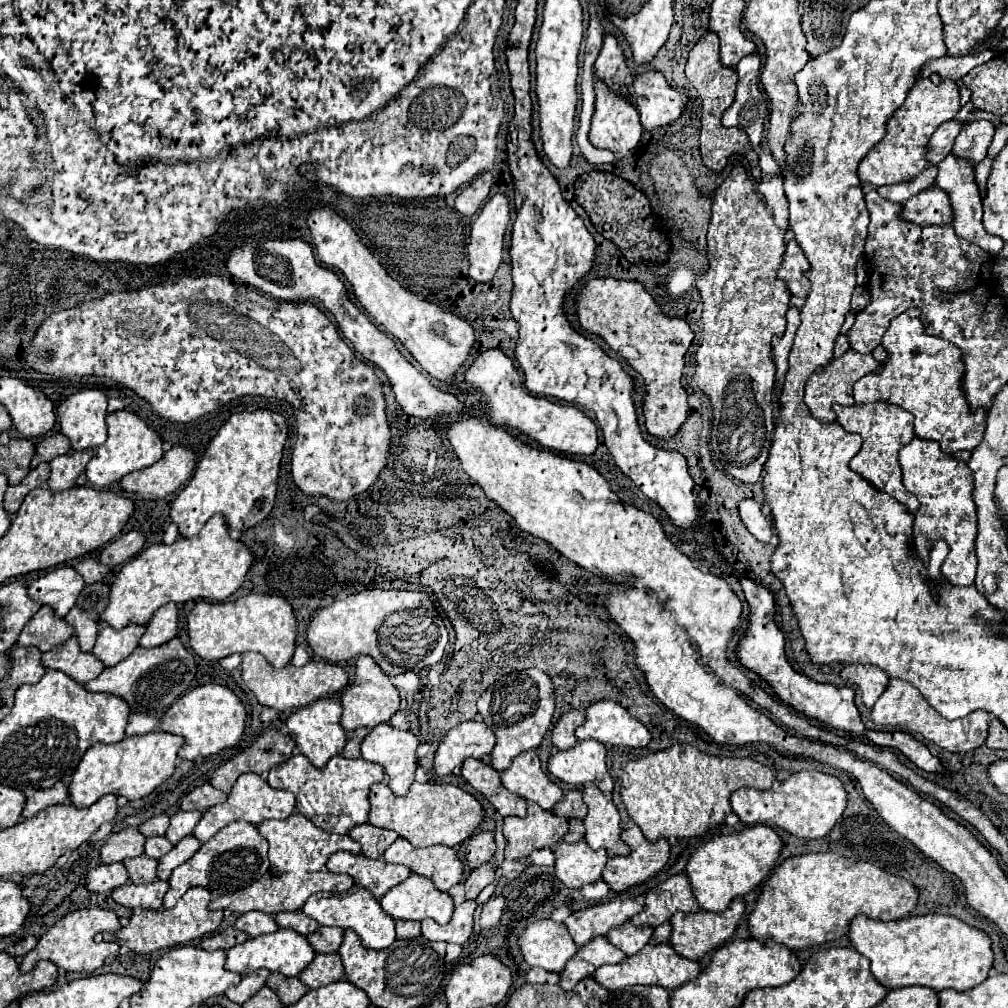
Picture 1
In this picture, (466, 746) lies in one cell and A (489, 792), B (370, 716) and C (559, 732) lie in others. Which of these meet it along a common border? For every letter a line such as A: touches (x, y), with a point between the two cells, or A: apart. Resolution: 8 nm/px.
A: touches (469, 758)
B: apart
C: apart

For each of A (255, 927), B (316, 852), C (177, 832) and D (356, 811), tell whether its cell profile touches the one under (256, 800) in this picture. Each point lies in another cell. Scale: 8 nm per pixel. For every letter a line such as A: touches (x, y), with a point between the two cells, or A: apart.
A: apart
B: touches (276, 819)
C: touches (196, 823)
D: touches (282, 789)

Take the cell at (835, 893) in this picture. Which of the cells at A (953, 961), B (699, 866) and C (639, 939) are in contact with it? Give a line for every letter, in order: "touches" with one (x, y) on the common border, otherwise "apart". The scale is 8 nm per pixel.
A: touches (875, 919)
B: touches (768, 875)
C: apart

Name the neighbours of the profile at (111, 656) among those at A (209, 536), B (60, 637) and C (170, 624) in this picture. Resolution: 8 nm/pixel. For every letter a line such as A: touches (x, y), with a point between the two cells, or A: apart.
A: touches (122, 627)
B: apart
C: touches (141, 636)

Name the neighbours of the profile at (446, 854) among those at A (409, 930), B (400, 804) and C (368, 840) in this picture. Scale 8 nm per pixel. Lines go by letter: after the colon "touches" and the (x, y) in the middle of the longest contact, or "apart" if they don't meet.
A: apart
B: touches (423, 847)
C: touches (388, 847)

